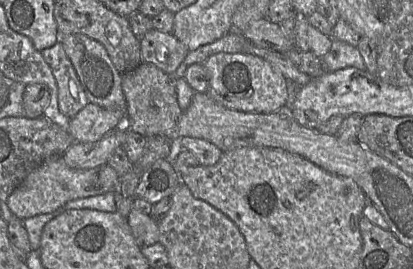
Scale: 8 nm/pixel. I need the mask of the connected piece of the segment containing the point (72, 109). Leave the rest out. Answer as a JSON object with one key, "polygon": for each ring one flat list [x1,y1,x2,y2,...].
{"polygon":[[61,41,44,49,41,54,57,83,59,110,68,118,73,118,89,103,74,66]]}

